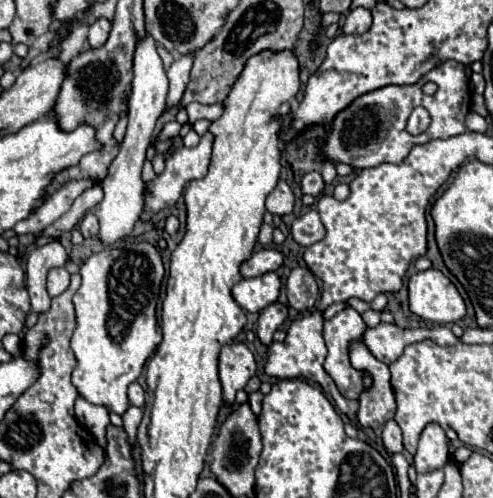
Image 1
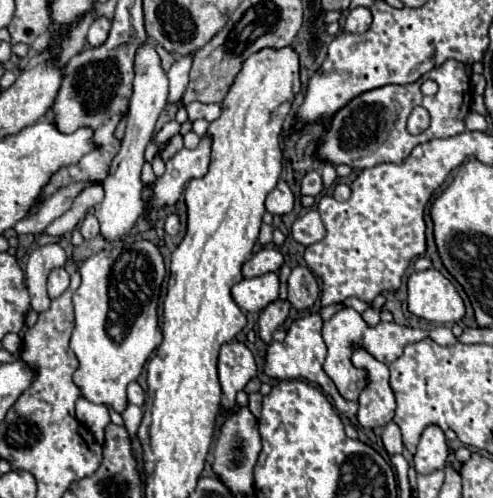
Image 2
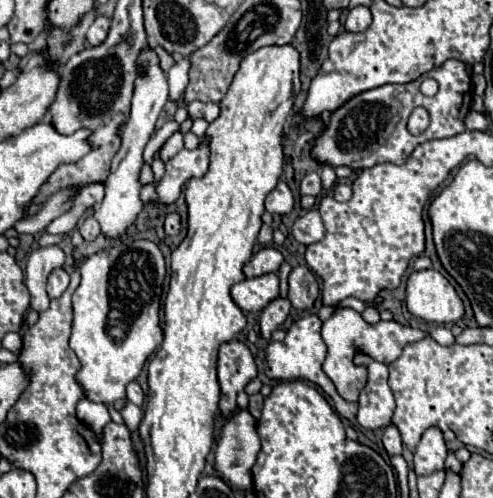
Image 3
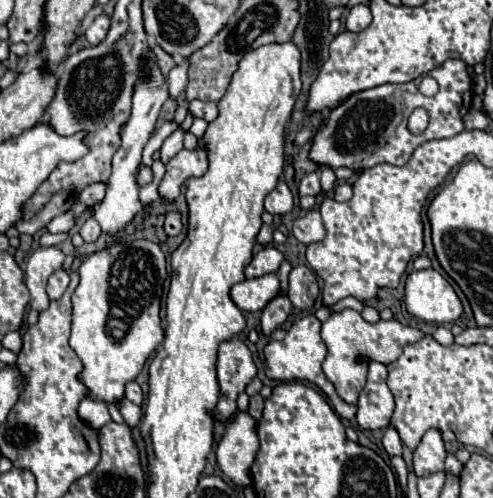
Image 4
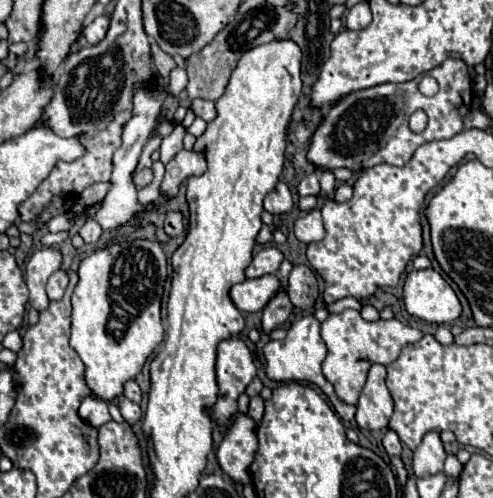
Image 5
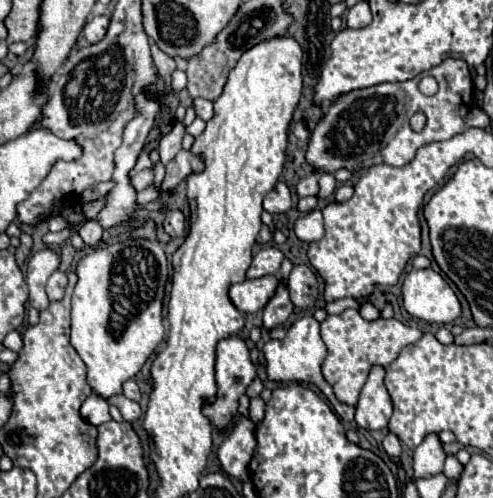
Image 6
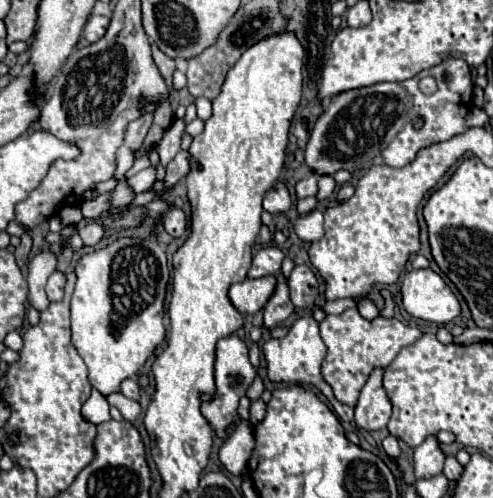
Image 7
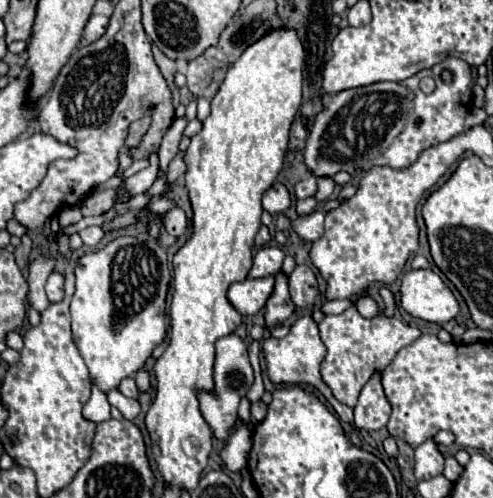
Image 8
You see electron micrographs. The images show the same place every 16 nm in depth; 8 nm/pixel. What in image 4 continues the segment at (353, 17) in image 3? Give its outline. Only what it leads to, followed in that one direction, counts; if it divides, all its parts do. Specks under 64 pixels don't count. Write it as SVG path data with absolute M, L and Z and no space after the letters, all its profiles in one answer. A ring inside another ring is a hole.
M358 4L354 6L348 16L346 16L346 30L350 32L360 32L360 30L366 30L372 22L372 14L370 14L370 8L364 6L364 4Z

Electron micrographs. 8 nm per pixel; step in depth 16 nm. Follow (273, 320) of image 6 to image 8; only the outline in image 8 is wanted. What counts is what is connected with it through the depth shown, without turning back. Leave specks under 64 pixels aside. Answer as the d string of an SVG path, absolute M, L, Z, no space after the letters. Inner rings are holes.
M278 274L276 276L276 288L266 302L266 312L264 312L266 328L284 322L286 318L292 316L292 312L294 312L294 304L288 296L288 280L284 274Z

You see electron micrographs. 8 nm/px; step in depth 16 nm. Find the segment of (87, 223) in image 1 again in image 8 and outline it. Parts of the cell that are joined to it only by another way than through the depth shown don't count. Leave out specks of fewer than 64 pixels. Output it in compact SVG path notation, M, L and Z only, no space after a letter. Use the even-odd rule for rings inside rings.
M88 226L88 228L80 230L80 238L82 238L84 246L88 246L88 248L96 248L100 244L102 236L104 236L104 230L100 226Z

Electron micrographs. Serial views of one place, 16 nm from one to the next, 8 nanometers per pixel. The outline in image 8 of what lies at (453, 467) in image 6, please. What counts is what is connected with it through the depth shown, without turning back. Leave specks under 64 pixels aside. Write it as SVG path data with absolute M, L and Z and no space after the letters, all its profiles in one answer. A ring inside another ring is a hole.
M454 456L446 458L444 476L446 476L450 482L454 482L454 480L458 480L458 478L460 478L460 474L462 474L462 466L456 462L456 458L454 458Z

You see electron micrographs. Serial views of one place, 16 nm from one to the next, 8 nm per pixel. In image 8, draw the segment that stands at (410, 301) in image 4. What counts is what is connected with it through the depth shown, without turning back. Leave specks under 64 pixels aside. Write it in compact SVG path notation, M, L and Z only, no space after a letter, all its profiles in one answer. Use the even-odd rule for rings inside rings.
M410 270L402 278L400 286L402 308L420 320L444 324L458 316L460 304L444 280L426 270Z

